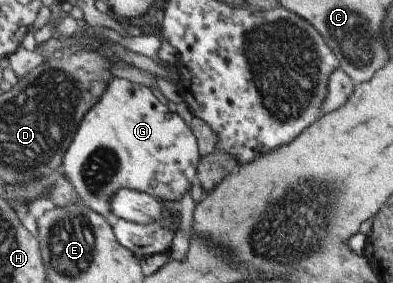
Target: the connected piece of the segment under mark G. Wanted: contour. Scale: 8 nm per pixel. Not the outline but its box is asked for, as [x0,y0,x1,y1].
[63,77,202,220]

